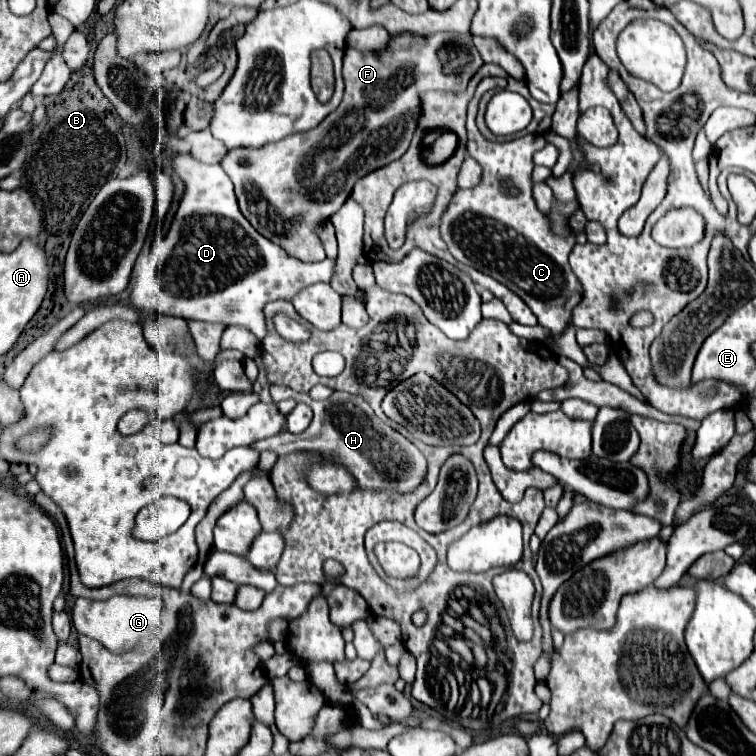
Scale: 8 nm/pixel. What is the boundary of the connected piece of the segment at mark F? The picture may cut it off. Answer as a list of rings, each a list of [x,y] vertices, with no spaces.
[[[438,32],[432,36],[400,34],[394,40],[390,40],[386,52],[360,52],[348,48],[344,54],[344,70],[342,70],[346,84],[344,100],[328,118],[322,120],[320,126],[302,134],[292,134],[280,142],[266,144],[262,148],[230,150],[220,160],[220,166],[234,184],[234,192],[242,214],[262,236],[282,246],[288,254],[306,262],[324,260],[326,256],[318,236],[314,234],[314,226],[320,220],[332,216],[346,202],[352,186],[362,176],[390,164],[392,160],[398,160],[404,154],[404,150],[408,150],[420,116],[418,94],[428,90],[464,92],[468,80],[484,64],[482,60],[502,66],[516,80],[524,80],[524,70],[518,64],[518,60],[510,52],[506,52],[496,40],[482,36],[474,36],[472,44],[470,34],[454,34],[454,32]]]

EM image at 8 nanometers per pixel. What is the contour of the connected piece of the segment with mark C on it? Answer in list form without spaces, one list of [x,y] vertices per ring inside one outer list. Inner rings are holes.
[[[492,76],[484,78],[478,84],[474,100],[468,106],[468,124],[466,124],[468,126],[468,144],[466,144],[466,150],[468,150],[468,156],[478,160],[478,164],[482,166],[482,178],[480,178],[478,186],[468,188],[468,190],[458,190],[452,196],[452,202],[448,204],[448,210],[444,210],[444,214],[440,218],[440,236],[442,236],[450,254],[456,260],[492,276],[500,284],[508,286],[514,294],[518,294],[530,306],[530,310],[538,318],[538,324],[548,328],[550,336],[558,336],[570,324],[572,308],[582,298],[582,286],[576,280],[576,276],[572,274],[570,264],[568,264],[568,254],[570,254],[572,246],[576,244],[576,236],[574,236],[574,232],[570,232],[568,236],[552,234],[548,216],[542,214],[540,210],[536,210],[536,204],[534,204],[534,198],[532,198],[532,168],[534,168],[532,156],[534,156],[536,150],[544,148],[544,144],[546,144],[544,136],[528,134],[528,136],[522,136],[522,138],[516,138],[516,140],[510,140],[510,142],[490,142],[476,128],[478,100],[482,98],[484,92],[488,92],[492,88],[498,88],[498,86],[506,86],[506,80],[504,78],[492,78]],[[504,178],[512,180],[520,188],[520,194],[514,200],[510,196],[506,196],[502,186],[500,186],[500,180],[504,180]]]

